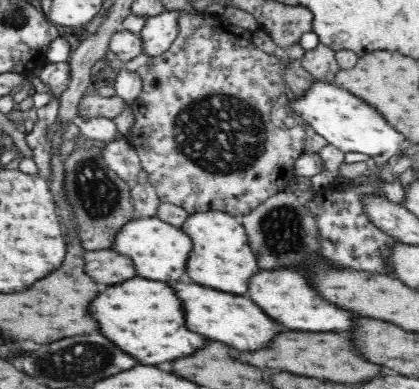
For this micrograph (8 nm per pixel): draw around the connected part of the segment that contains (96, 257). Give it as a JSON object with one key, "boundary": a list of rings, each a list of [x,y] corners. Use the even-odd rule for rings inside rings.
{"boundary":[[[114,248],[90,251],[86,253],[84,259],[86,259],[88,275],[92,275],[96,281],[106,285],[118,285],[122,281],[138,276],[134,259],[114,251]]]}

